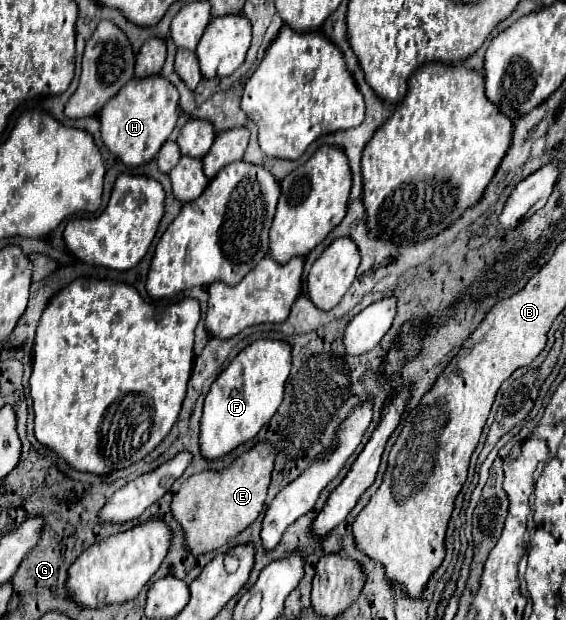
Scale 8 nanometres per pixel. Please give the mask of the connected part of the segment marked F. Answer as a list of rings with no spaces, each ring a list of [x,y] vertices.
[[[256,340],[244,348],[212,382],[200,420],[200,454],[206,460],[224,458],[240,444],[252,440],[270,422],[282,404],[292,362],[290,350],[292,348],[280,340]]]

